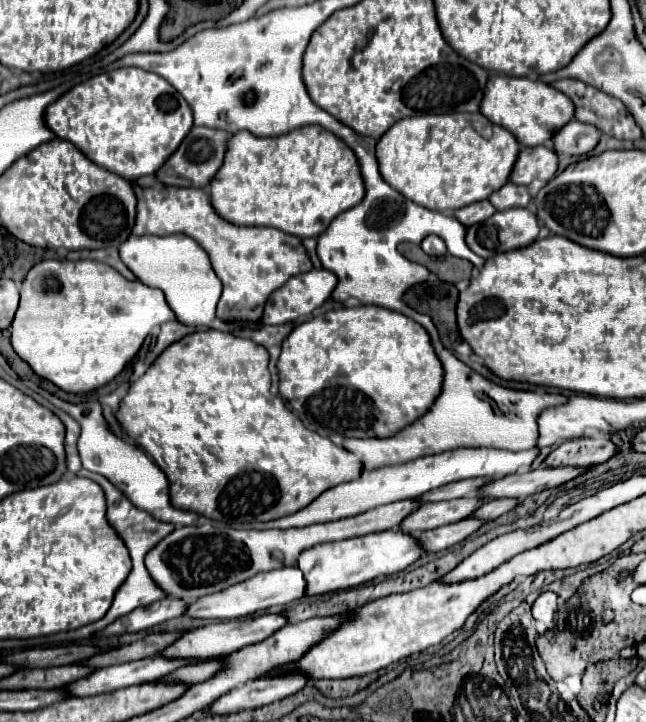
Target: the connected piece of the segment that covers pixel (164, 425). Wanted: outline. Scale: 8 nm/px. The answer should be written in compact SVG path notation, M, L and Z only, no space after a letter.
M216 329L196 331L192 335L186 335L180 341L172 343L170 347L166 347L160 353L160 357L148 367L148 371L138 381L134 381L130 385L128 393L120 401L120 407L116 411L116 419L122 425L124 433L132 441L136 441L138 447L144 449L154 459L154 463L162 469L162 473L166 475L166 479L170 483L170 499L172 499L174 507L186 509L186 511L196 511L196 513L200 513L208 519L222 521L222 523L232 525L232 527L246 525L246 523L256 523L256 521L272 521L272 519L278 519L278 517L284 517L284 515L290 515L290 513L296 513L296 511L304 509L304 505L310 505L326 489L360 477L362 463L358 461L356 455L352 455L344 447L338 447L330 439L320 437L314 431L308 431L302 425L302 421L298 417L294 417L292 411L286 409L282 399L274 397L270 393L270 381L272 379L270 379L270 371L268 371L268 351L262 345L256 345L254 341L236 337L232 333L216 331Z

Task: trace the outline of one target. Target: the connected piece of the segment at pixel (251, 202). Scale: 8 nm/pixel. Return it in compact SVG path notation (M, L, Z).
M320 125L294 129L278 137L256 137L248 131L238 131L226 141L222 169L210 181L210 203L218 215L236 225L262 225L282 229L300 239L318 237L328 223L340 213L352 209L364 199L364 181L352 149L334 133Z

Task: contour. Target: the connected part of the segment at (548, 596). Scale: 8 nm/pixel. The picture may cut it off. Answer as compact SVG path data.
M544 591L532 605L534 619L544 623L548 629L552 629L556 625L556 611L558 611L556 599L558 599L558 595L554 591Z

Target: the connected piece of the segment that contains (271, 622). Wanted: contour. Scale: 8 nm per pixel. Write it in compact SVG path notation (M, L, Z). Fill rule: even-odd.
M278 613L272 615L260 615L260 617L244 617L244 619L232 619L232 621L222 621L222 623L212 623L206 627L198 627L194 631L186 631L182 633L168 649L164 649L164 653L160 653L162 657L168 659L212 659L212 657L220 657L220 655L230 655L234 651L240 651L246 645L254 645L264 641L266 637L270 637L274 631L282 629L286 625L286 619Z

